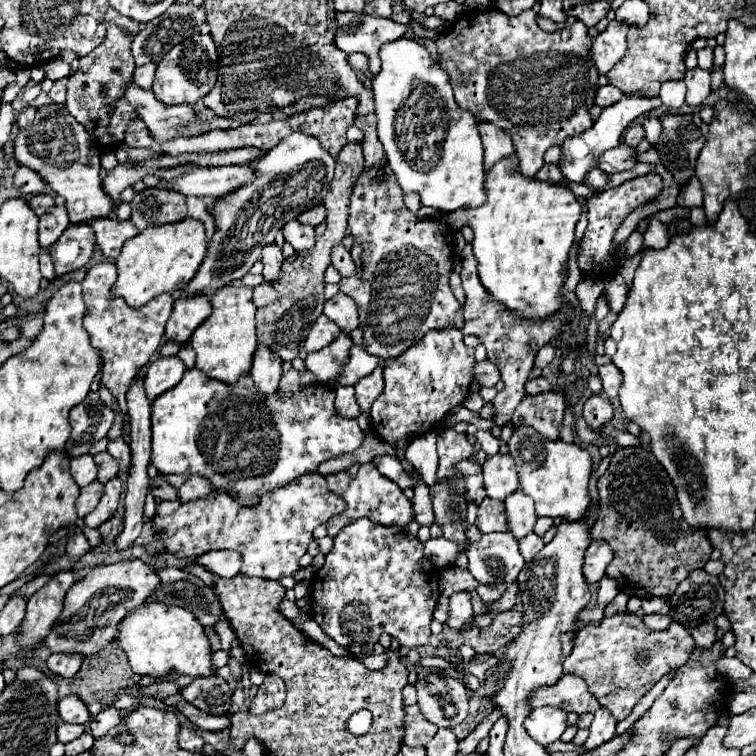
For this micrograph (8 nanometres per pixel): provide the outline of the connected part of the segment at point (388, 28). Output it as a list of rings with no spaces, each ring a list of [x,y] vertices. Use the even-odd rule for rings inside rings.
[[[338,13],[336,15],[336,23],[338,23],[338,31],[336,31],[336,47],[342,49],[344,53],[364,53],[370,57],[370,71],[376,75],[380,71],[379,51],[380,47],[388,41],[396,41],[400,37],[406,35],[408,27],[406,25],[398,25],[392,19],[382,19],[382,17],[370,17],[364,13]]]

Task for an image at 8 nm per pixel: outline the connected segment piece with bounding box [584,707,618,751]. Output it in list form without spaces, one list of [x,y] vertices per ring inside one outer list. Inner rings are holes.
[[[600,707],[594,713],[594,721],[590,725],[590,737],[584,743],[584,747],[590,751],[590,749],[600,747],[608,739],[612,739],[616,735],[616,725],[618,725],[618,721],[612,717],[612,713],[606,707]]]

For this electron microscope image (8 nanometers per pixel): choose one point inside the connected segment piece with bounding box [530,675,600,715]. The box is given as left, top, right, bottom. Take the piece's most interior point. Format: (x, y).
(570, 693)

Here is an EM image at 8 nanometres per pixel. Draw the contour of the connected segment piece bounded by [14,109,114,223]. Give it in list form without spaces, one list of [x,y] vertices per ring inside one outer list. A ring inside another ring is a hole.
[[[60,109],[62,127],[26,127],[20,129],[14,139],[14,157],[18,165],[36,171],[44,181],[66,199],[68,215],[72,223],[88,223],[96,217],[110,217],[114,205],[102,189],[100,179],[100,149],[92,145],[84,127],[76,125],[76,119]]]

